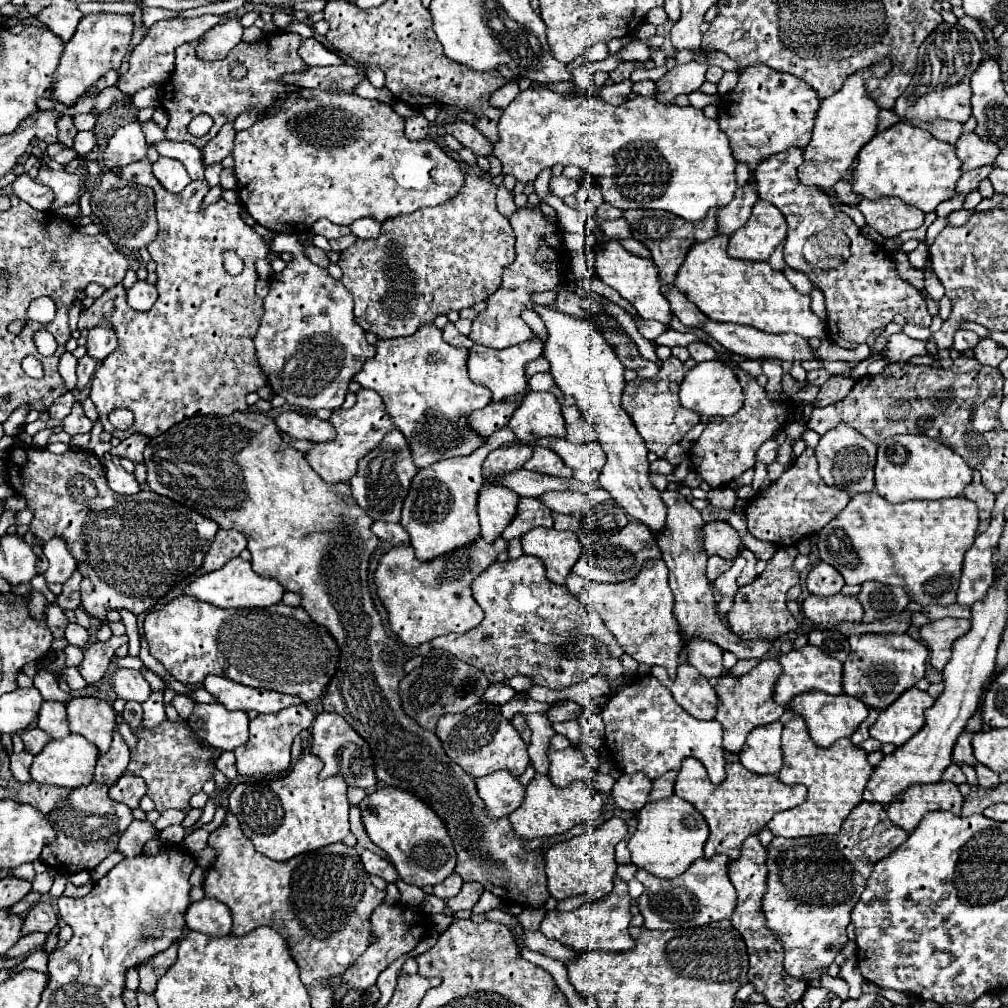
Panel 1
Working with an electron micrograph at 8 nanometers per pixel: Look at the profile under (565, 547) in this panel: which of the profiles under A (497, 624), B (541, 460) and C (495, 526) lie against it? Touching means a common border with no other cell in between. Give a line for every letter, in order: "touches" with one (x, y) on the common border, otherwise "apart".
A: touches (544, 569)
B: apart
C: apart

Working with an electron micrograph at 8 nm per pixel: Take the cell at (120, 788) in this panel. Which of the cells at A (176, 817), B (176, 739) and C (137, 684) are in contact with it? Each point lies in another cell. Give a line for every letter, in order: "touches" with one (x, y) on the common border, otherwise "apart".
A: apart
B: touches (142, 780)
C: apart

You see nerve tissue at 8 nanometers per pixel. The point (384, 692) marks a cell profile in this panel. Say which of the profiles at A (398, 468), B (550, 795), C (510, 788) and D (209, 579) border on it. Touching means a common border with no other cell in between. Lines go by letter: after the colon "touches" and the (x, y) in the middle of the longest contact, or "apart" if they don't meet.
A: touches (357, 503)
B: touches (513, 830)
C: touches (483, 804)
D: touches (267, 575)

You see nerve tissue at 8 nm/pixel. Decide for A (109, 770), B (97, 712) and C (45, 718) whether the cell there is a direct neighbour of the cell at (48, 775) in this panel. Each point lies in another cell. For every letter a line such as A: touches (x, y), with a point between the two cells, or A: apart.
A: touches (94, 766)
B: touches (87, 740)
C: touches (62, 737)

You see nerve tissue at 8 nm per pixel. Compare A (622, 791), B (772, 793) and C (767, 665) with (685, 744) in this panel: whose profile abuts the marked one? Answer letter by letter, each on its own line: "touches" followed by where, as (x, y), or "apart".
A: touches (641, 773)
B: touches (705, 769)
C: touches (722, 732)

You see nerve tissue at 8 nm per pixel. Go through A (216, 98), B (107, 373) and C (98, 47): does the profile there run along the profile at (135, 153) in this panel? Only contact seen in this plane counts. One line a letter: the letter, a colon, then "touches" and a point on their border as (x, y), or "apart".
A: apart
B: touches (132, 163)
C: apart

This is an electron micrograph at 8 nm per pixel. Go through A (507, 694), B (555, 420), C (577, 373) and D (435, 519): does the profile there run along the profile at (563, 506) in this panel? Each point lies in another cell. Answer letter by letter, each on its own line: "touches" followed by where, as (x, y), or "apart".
A: apart
B: apart
C: touches (607, 491)
D: apart

